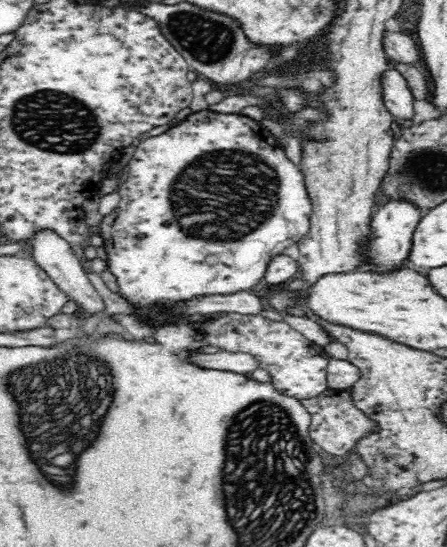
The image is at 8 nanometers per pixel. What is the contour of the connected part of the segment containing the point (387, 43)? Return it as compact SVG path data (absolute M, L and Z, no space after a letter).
M387 31L383 38L383 48L388 59L393 62L422 68L421 53L416 43L404 32Z

